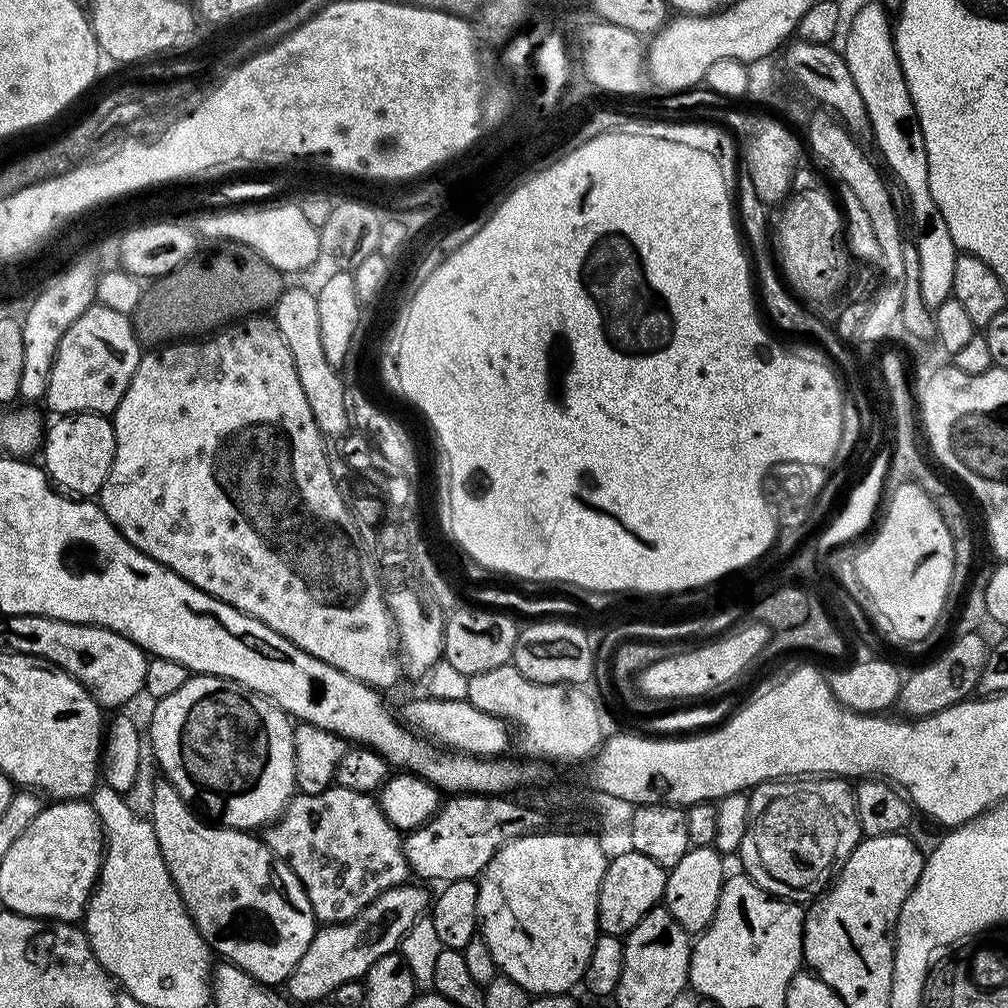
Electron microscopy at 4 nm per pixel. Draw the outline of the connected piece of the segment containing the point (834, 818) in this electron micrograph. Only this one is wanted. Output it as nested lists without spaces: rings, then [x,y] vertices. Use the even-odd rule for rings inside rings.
[[[821,775],[819,778],[767,780],[765,784],[757,784],[755,788],[751,789],[748,796],[748,805],[750,806],[750,814],[748,815],[748,825],[746,826],[746,838],[742,838],[742,846],[738,853],[738,859],[744,863],[743,871],[757,886],[769,892],[771,896],[780,897],[781,900],[811,902],[823,896],[833,881],[835,881],[838,873],[844,868],[844,863],[848,861],[850,854],[858,847],[862,839],[860,819],[858,818],[858,810],[856,809],[856,794],[853,785],[844,778]]]

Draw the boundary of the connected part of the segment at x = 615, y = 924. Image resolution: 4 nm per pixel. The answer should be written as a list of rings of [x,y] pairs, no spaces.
[[[625,850],[617,856],[613,855],[606,866],[598,898],[600,932],[605,936],[627,937],[632,928],[646,918],[649,910],[663,901],[667,877],[666,869],[646,858],[646,854]]]

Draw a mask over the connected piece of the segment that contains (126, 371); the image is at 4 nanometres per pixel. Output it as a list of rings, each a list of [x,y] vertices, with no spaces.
[[[93,303],[62,335],[49,371],[48,389],[43,399],[56,414],[111,414],[116,411],[121,398],[126,394],[128,383],[134,378],[140,365],[141,355],[142,347],[136,340],[131,319],[125,313],[110,310],[104,304]]]

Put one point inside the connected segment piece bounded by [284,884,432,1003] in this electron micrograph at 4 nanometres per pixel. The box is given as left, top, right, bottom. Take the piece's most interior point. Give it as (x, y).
(339, 953)

